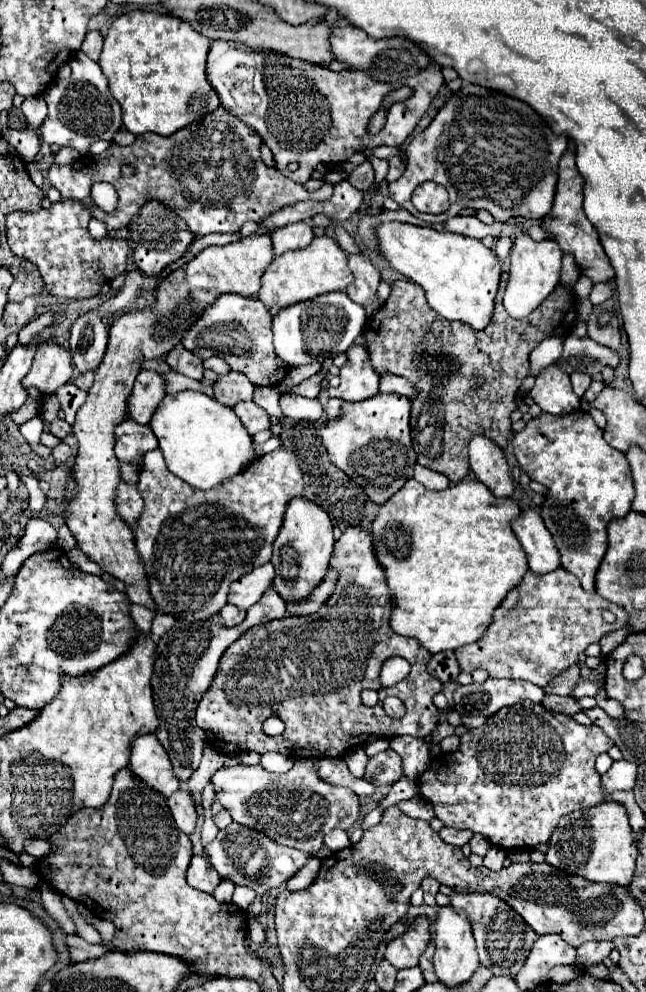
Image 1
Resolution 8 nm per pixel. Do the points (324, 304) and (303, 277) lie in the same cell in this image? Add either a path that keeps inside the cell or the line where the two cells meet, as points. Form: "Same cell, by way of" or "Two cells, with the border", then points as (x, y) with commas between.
Two cells, with the border (274, 312), (280, 311), (283, 307), (290, 307), (295, 303), (313, 299), (313, 297), (318, 297), (319, 295), (345, 290)

